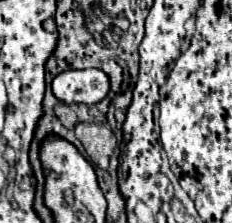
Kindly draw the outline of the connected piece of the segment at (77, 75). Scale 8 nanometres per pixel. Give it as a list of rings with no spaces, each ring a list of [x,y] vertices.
[[[98,68],[66,70],[52,80],[52,94],[60,101],[98,104],[110,90],[110,78]]]

